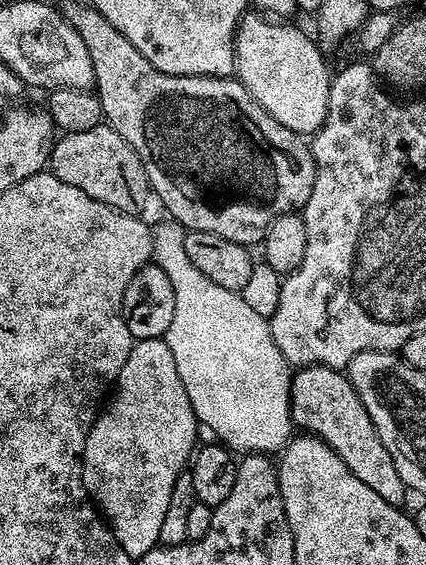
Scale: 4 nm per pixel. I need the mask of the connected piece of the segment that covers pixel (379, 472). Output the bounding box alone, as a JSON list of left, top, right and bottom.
[290,365,408,506]

